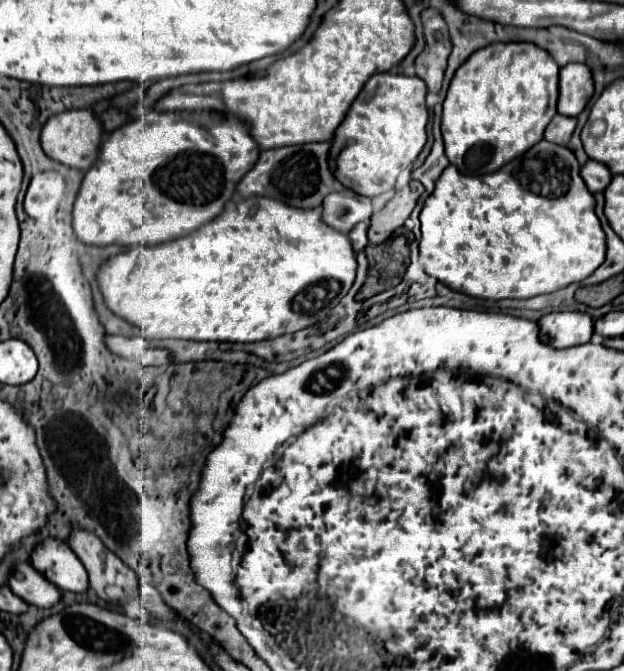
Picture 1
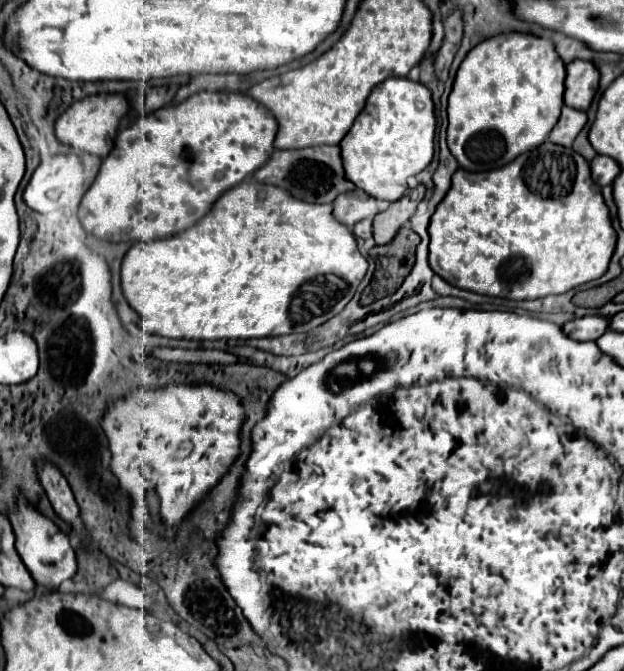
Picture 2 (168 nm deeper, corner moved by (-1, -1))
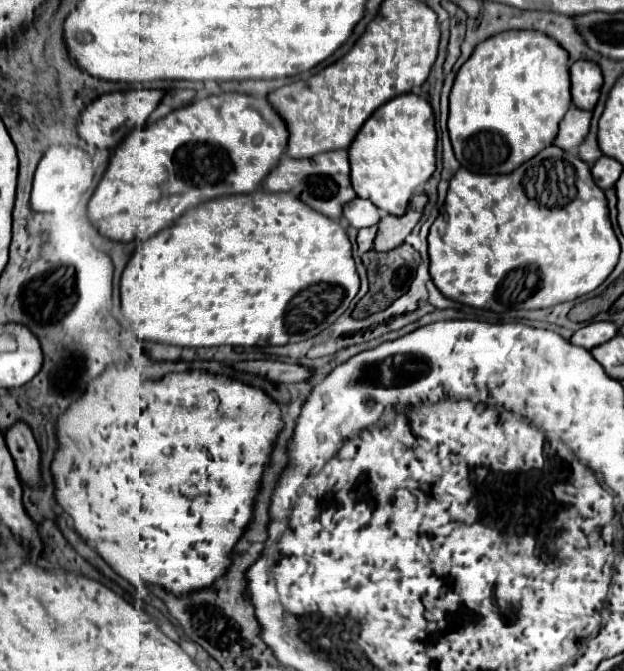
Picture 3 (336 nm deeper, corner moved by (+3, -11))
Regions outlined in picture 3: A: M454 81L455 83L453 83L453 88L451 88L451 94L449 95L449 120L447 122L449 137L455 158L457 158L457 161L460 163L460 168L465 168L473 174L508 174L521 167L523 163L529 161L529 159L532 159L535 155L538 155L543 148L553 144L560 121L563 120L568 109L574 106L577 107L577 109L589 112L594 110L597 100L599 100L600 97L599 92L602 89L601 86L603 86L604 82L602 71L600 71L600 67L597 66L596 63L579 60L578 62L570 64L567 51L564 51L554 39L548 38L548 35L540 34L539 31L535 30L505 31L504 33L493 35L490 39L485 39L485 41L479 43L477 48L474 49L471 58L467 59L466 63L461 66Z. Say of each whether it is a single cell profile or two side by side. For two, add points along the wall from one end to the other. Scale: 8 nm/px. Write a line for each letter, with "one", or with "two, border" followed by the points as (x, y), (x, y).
A: two, border (570, 64), (569, 92), (572, 105)

